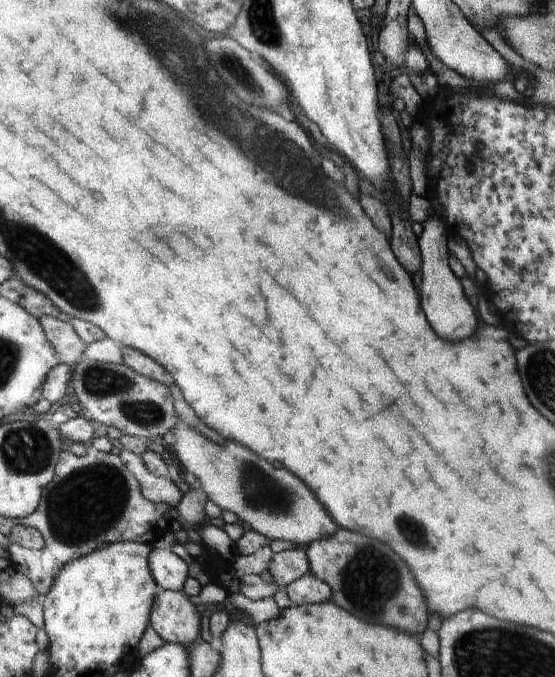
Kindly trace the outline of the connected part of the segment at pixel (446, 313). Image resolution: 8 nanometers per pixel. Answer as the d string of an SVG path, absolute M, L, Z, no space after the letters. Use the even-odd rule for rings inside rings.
M436 214L428 216L424 223L424 234L419 237L421 256L421 293L424 302L424 312L428 312L428 320L432 320L432 328L444 336L444 340L464 340L470 338L476 328L478 320L474 316L472 306L464 298L464 290L460 280L448 268L448 248L446 248L446 227L451 221L443 220Z

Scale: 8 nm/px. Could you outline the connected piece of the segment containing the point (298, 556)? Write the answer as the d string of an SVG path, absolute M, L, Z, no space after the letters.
M304 549L284 550L273 553L272 560L268 562L268 569L274 578L276 586L284 588L291 582L299 579L309 572L309 560Z

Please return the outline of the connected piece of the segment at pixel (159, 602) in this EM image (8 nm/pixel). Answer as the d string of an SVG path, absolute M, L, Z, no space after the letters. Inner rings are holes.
M159 589L151 612L151 625L165 643L187 647L200 632L200 616L182 591Z

